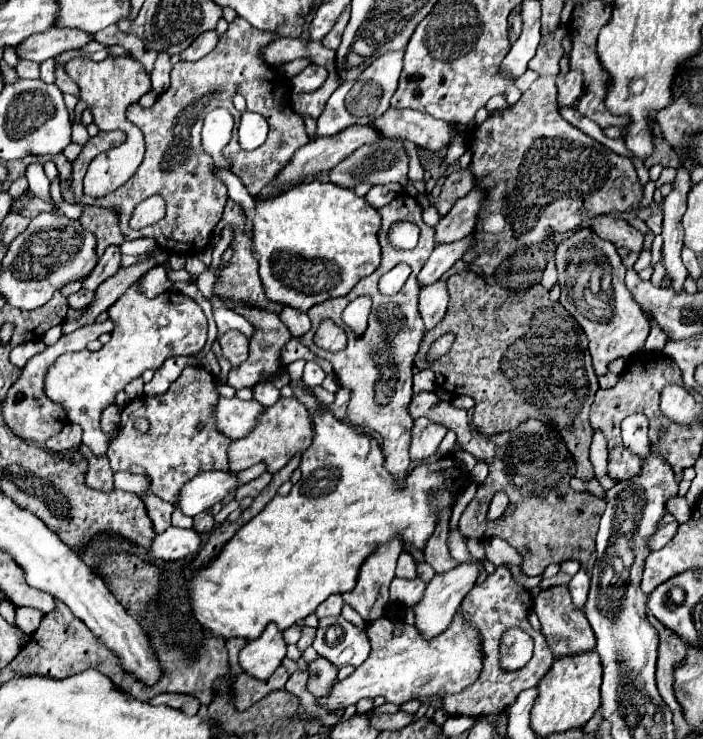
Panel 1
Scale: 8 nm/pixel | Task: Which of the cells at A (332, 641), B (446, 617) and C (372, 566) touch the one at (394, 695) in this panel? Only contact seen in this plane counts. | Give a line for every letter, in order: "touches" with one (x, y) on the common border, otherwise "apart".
A: touches (370, 647)
B: touches (436, 635)
C: touches (376, 619)

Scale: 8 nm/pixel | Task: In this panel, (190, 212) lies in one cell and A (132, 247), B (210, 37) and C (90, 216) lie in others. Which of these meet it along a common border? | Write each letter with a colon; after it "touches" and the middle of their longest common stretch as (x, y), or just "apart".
A: touches (142, 238)
B: touches (204, 55)
C: touches (111, 211)

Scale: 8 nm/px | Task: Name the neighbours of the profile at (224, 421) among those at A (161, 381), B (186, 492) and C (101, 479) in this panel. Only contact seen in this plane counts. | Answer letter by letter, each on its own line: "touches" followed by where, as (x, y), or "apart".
A: apart
B: apart
C: apart

